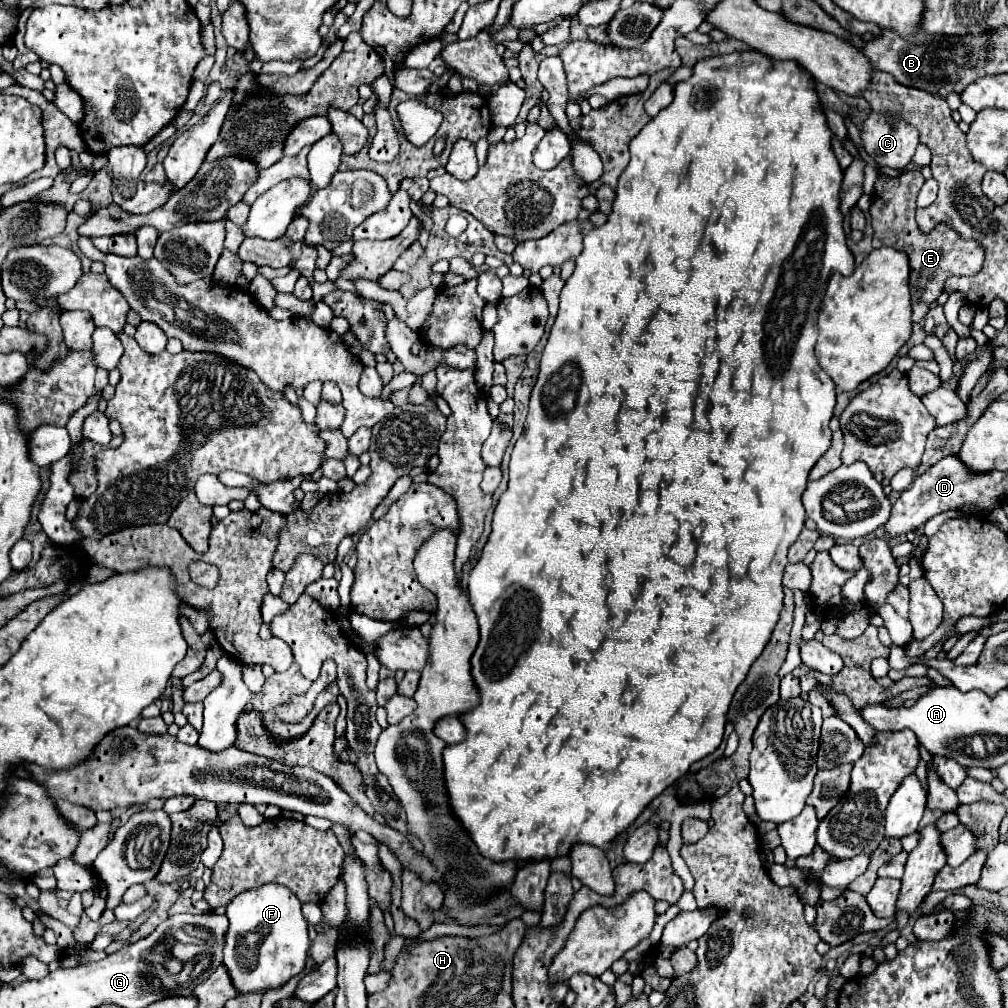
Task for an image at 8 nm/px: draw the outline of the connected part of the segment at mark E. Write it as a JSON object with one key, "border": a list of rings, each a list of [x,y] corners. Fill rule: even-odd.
{"border":[[[902,172],[898,178],[890,178],[880,174],[874,186],[872,194],[872,206],[870,206],[870,224],[874,228],[872,246],[890,246],[894,250],[900,250],[910,260],[910,296],[912,296],[912,322],[920,322],[928,310],[930,304],[942,294],[944,282],[950,276],[972,276],[982,268],[984,262],[984,248],[976,240],[962,238],[952,226],[948,224],[936,224],[930,234],[922,234],[918,230],[918,224],[914,220],[916,212],[916,196],[922,188],[924,178],[916,172]]]}

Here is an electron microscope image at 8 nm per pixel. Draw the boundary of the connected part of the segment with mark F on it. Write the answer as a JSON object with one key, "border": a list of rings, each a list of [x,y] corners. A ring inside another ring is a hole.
{"border":[[[262,884],[238,894],[228,906],[226,916],[230,920],[224,936],[224,968],[232,980],[232,986],[240,996],[258,990],[282,988],[290,978],[298,976],[306,968],[308,960],[308,924],[302,916],[302,904],[282,884]],[[250,936],[250,948],[240,950],[240,942]]]}

